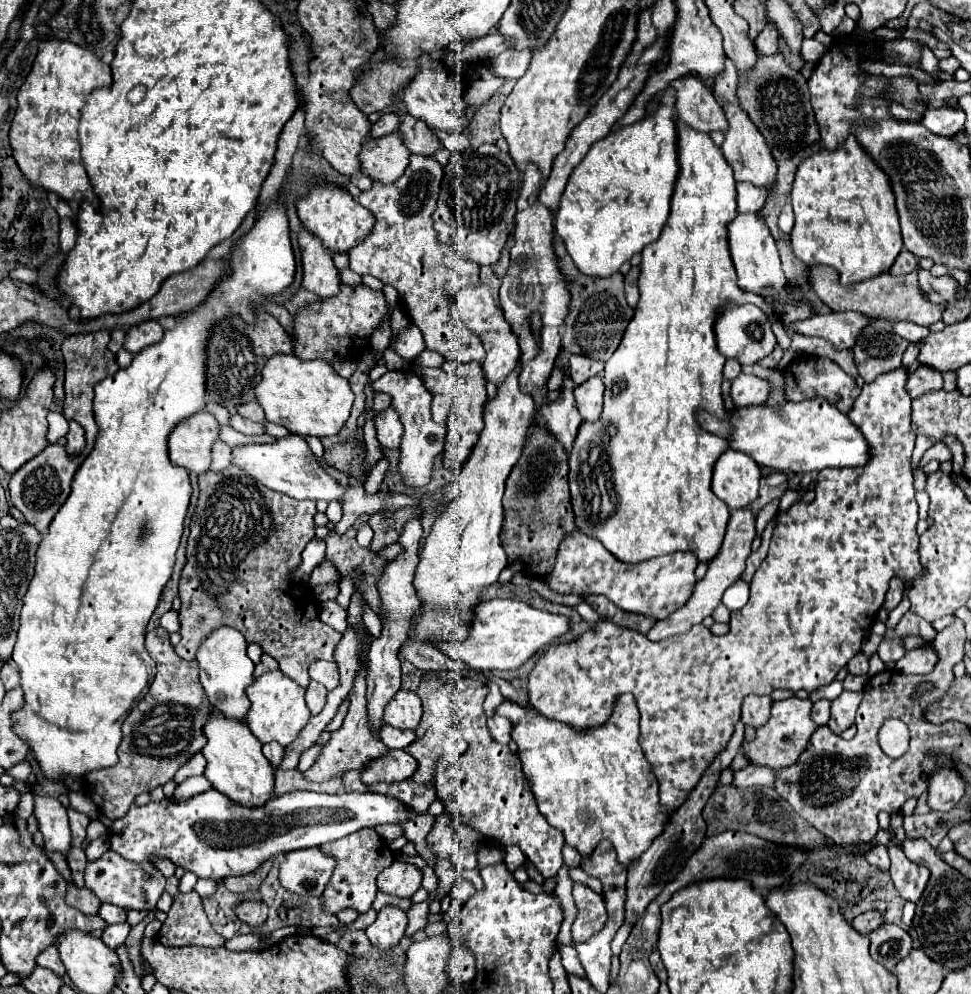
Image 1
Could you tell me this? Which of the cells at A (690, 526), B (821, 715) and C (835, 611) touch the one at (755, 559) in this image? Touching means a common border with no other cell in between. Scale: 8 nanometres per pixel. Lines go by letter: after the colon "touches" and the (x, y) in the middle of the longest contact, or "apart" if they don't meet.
A: apart
B: apart
C: touches (767, 551)

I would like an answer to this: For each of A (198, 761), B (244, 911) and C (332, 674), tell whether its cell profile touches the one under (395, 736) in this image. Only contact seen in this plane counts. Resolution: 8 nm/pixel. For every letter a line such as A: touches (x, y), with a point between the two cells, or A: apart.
A: apart
B: apart
C: apart

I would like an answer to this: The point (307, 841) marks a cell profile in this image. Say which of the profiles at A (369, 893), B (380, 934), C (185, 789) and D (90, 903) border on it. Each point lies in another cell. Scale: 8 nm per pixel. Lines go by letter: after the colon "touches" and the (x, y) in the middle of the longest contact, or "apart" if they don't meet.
A: touches (346, 835)
B: apart
C: touches (192, 796)
D: apart

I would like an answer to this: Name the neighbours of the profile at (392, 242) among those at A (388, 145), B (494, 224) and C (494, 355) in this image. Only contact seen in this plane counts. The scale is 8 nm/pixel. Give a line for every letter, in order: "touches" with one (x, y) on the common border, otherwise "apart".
A: touches (399, 177)
B: touches (437, 231)
C: touches (470, 329)

